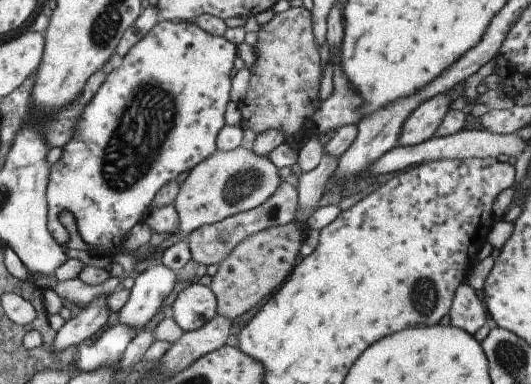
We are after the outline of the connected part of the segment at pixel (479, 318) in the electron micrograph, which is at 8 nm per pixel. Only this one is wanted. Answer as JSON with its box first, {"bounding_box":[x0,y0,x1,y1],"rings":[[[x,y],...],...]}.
{"bounding_box":[449,283,486,335],"rings":[[[463,283],[458,285],[453,293],[449,316],[449,325],[458,327],[470,335],[476,333],[484,325],[486,321],[484,309],[470,285]]]}

